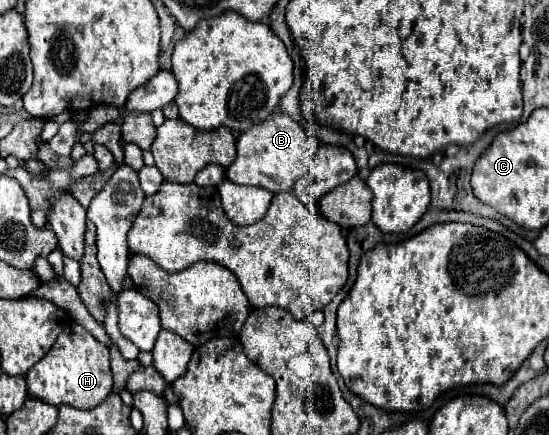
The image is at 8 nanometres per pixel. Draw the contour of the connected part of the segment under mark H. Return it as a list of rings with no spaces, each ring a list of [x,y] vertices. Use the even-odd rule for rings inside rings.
[[[73,321],[57,337],[47,357],[43,357],[43,361],[39,361],[39,365],[35,365],[31,373],[27,373],[25,381],[29,397],[41,399],[43,403],[55,407],[69,405],[75,409],[93,409],[101,401],[105,401],[113,391],[109,349],[99,343],[85,327]]]

